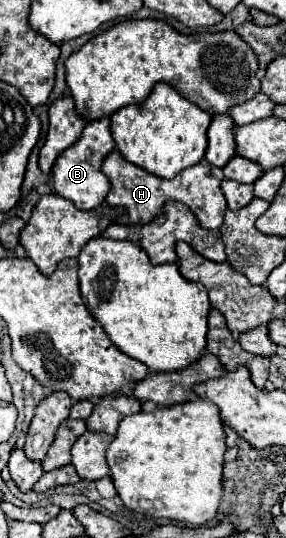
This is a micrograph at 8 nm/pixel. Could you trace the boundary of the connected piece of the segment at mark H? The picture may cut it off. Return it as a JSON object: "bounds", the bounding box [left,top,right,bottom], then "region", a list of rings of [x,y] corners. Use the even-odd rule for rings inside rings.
{"bounds":[101,150,227,230],"region":[[[113,150],[103,160],[101,170],[111,182],[111,190],[105,196],[105,202],[109,206],[123,206],[125,218],[129,220],[129,224],[151,222],[161,212],[163,204],[169,200],[177,200],[177,202],[183,202],[185,206],[189,206],[189,210],[195,214],[195,218],[199,220],[199,224],[203,228],[217,230],[223,224],[227,202],[225,202],[223,192],[221,192],[221,182],[225,176],[223,176],[221,168],[211,166],[207,160],[201,160],[199,164],[181,170],[175,178],[165,180],[165,178],[159,178],[159,176],[145,172],[143,168],[139,168],[135,164],[129,164],[117,150]]]}

